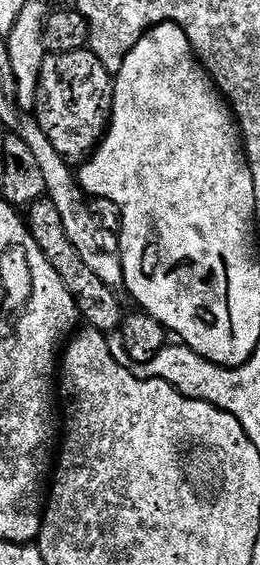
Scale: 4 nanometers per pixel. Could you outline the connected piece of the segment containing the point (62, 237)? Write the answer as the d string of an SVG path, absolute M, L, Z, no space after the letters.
M48 195L42 197L34 205L28 206L27 224L35 243L39 243L39 251L43 251L43 255L47 255L47 263L51 263L51 267L55 267L59 279L63 279L67 291L71 291L71 295L76 299L80 318L90 328L104 333L116 332L120 328L123 316L123 308L121 309L117 299L118 294L116 290L109 289L107 283L103 283L103 279L99 279L99 275L95 275L95 271L91 271L91 267L87 267L87 263L83 263L83 255L79 255L79 251L75 251L71 239L67 239L67 227L63 227L59 207L55 207L55 203Z

